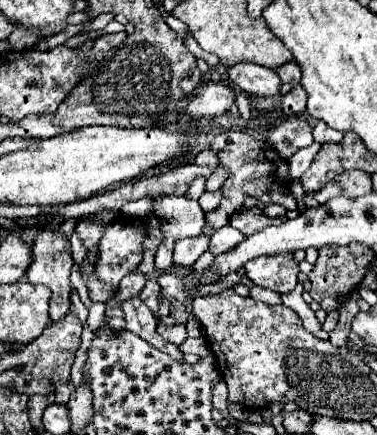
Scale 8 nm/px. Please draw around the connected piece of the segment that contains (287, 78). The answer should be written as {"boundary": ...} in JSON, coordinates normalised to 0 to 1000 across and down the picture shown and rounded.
{"boundary":[[[782,140],[756,145],[751,154],[735,154],[729,168],[735,168],[740,182],[745,182],[745,214],[751,214],[751,218],[756,218],[777,195],[788,195],[793,182],[798,182],[798,163],[793,163],[793,149],[788,149]]]}

